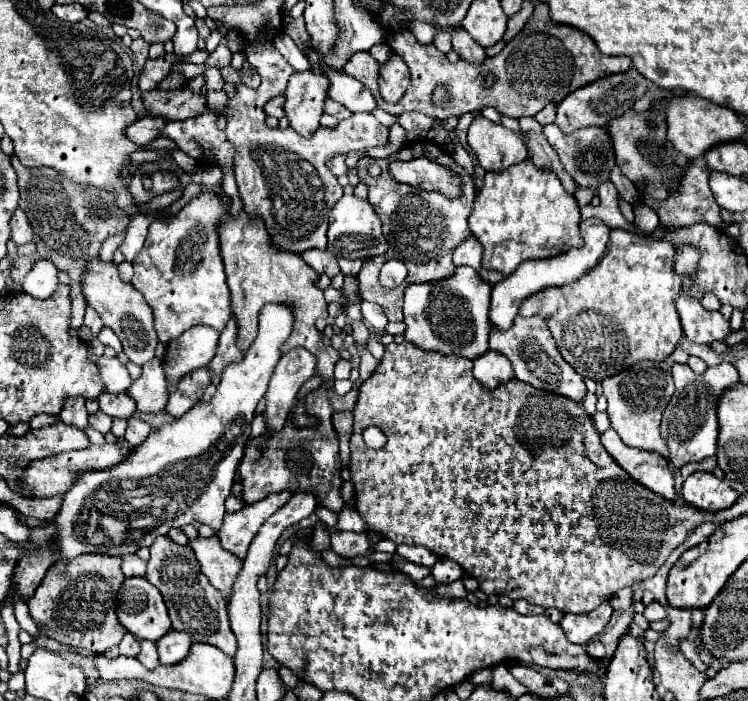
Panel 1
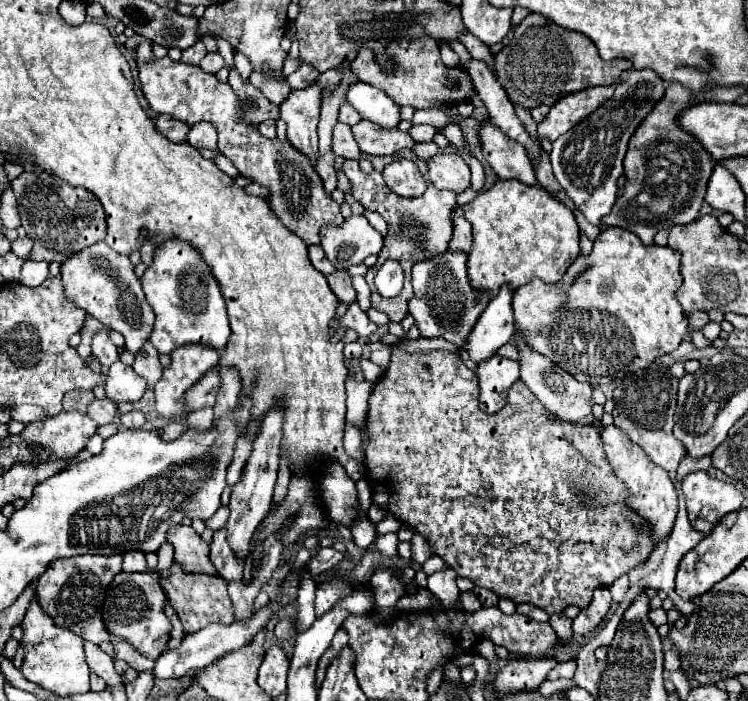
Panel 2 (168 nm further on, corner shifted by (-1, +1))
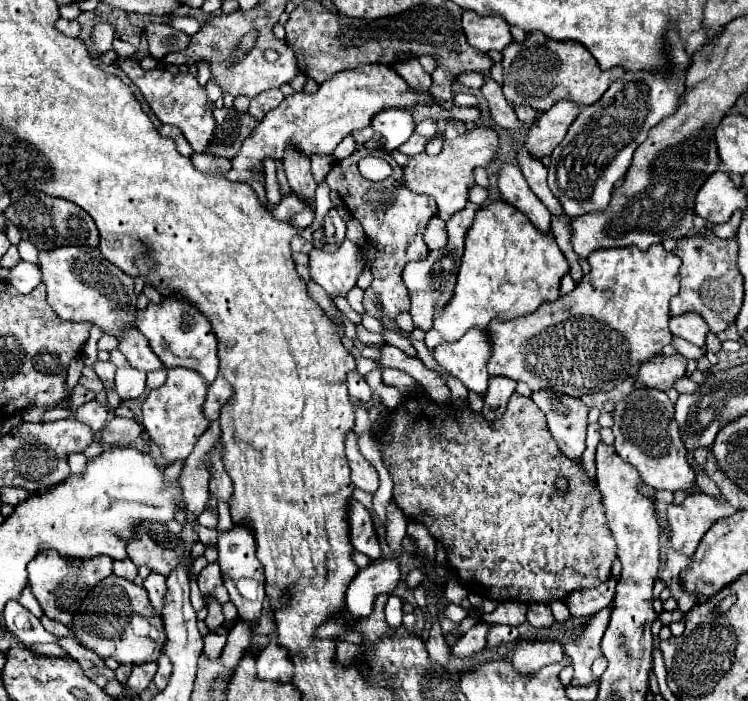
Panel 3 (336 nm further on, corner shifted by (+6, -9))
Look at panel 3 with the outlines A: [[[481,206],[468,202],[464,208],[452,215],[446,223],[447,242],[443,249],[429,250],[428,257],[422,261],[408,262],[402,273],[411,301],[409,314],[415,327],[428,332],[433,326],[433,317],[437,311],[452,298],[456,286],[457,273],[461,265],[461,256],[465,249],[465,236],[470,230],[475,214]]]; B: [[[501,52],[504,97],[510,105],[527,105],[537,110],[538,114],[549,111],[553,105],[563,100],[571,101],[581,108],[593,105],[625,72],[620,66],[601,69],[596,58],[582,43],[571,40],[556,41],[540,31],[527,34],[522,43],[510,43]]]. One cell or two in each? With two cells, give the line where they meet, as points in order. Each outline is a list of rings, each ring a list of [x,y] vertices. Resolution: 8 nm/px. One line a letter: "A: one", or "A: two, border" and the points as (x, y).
A: one
B: one

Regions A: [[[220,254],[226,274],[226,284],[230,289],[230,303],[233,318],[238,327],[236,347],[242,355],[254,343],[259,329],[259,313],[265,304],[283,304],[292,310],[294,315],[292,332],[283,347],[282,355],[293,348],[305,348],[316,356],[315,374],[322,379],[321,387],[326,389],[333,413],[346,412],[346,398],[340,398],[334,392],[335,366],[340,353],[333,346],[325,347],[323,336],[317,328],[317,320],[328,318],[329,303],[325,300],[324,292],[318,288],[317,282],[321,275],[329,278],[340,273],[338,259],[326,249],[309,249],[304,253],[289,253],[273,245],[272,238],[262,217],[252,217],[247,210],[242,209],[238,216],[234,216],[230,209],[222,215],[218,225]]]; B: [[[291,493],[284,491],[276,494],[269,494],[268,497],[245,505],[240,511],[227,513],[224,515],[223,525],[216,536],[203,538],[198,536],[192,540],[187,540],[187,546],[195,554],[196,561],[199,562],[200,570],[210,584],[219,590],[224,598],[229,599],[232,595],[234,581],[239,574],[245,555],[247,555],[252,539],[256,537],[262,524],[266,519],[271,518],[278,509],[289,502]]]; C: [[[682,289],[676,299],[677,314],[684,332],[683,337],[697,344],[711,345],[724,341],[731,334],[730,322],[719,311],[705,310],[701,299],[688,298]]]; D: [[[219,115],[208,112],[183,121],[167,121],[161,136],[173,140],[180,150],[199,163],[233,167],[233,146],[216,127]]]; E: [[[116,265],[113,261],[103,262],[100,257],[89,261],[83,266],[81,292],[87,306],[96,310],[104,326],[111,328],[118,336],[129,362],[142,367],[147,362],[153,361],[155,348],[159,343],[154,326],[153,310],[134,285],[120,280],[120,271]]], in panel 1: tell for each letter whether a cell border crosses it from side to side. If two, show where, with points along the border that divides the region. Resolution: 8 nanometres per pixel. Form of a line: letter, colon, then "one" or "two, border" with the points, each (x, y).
A: two, border (301, 254), (301, 257), (320, 275)
B: two, border (217, 535), (219, 543), (228, 552), (242, 560)
C: one
D: one
E: one

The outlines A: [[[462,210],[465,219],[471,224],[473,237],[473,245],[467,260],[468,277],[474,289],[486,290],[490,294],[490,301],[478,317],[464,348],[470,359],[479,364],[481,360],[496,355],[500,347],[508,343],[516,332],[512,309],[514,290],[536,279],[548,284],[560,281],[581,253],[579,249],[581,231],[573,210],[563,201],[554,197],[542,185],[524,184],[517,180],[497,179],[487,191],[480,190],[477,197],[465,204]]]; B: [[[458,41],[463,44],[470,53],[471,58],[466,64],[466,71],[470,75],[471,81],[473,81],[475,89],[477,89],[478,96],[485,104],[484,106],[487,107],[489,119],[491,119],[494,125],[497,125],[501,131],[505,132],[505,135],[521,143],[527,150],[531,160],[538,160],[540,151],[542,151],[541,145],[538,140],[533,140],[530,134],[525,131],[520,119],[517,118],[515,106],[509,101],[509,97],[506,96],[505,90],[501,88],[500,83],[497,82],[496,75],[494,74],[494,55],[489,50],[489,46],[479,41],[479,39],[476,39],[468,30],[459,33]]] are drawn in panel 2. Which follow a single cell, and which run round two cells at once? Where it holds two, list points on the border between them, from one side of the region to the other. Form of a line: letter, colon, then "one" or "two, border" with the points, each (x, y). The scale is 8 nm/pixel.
A: two, border (513, 290), (507, 283), (504, 283), (497, 290), (496, 294), (490, 298)
B: two, border (471, 57), (483, 60), (493, 70)

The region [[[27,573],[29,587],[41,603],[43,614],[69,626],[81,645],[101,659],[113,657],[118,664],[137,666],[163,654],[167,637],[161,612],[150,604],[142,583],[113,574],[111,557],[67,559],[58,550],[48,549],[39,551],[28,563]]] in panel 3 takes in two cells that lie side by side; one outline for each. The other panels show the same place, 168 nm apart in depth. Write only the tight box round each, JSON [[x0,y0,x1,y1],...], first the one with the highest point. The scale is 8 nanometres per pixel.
[[28,549,113,626],[70,574,167,666]]

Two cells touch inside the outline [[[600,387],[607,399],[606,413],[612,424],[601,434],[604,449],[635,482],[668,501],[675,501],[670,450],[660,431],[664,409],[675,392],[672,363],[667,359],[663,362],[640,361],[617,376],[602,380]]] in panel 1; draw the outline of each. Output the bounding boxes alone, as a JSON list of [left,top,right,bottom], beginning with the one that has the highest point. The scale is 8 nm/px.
[[600,359,675,461],[601,427,677,501]]

